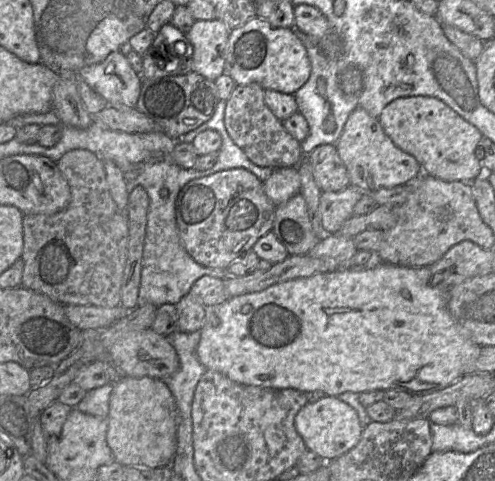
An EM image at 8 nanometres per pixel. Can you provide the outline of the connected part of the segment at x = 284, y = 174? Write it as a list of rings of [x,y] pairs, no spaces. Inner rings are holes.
[[[298,167],[274,168],[270,177],[263,182],[264,192],[275,206],[300,194],[300,186]]]

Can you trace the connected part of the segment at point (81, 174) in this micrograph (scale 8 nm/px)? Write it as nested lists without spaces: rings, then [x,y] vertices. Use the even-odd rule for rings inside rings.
[[[74,149],[66,152],[57,162],[57,167],[66,179],[71,193],[70,202],[67,207],[53,215],[35,214],[23,215],[23,274],[21,287],[48,296],[52,301],[62,305],[83,305],[111,308],[118,306],[121,302],[121,286],[123,282],[124,269],[128,254],[129,227],[127,211],[122,211],[114,202],[106,181],[106,174],[102,161],[92,152],[86,149]]]

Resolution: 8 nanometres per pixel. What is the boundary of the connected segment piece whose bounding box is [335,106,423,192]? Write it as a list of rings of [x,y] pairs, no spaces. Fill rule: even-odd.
[[[360,106],[349,115],[335,146],[347,168],[350,185],[363,192],[405,185],[423,172],[416,158],[396,146],[384,132],[379,119]]]

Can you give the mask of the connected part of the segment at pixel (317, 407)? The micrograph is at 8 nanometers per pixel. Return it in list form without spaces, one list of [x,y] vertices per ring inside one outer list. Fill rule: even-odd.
[[[324,396],[314,403],[307,403],[296,414],[294,424],[307,449],[325,462],[332,461],[355,447],[363,431],[355,409],[336,396]]]

